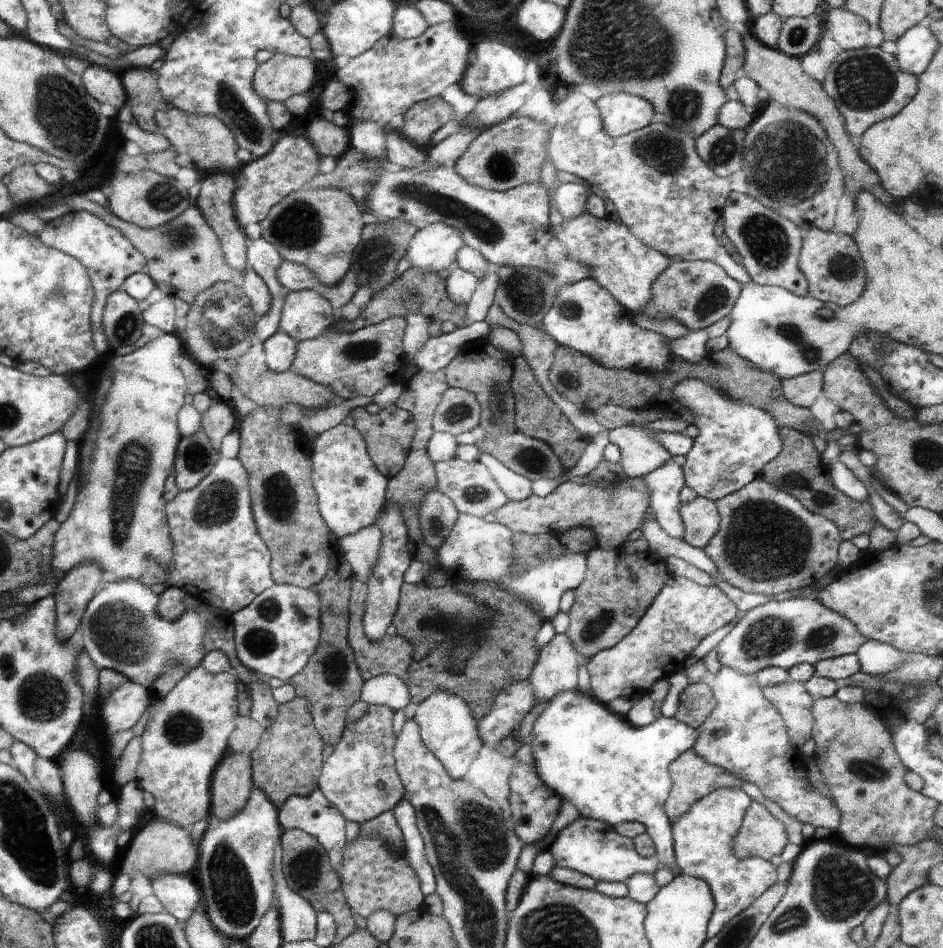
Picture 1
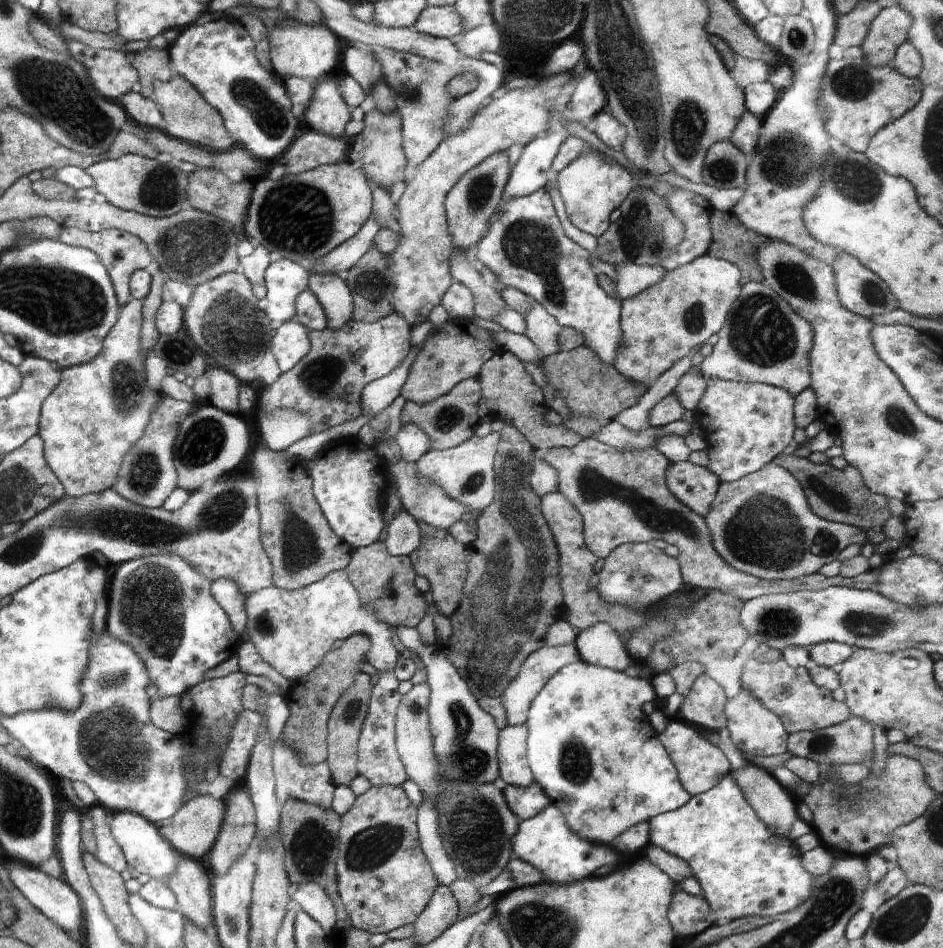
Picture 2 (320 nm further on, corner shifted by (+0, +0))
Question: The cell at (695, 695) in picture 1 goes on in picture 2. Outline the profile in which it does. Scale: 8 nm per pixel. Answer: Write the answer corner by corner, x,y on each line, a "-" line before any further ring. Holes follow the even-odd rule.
704,672
696,678
692,690
684,697
678,715
699,730
724,730
726,703
722,686

